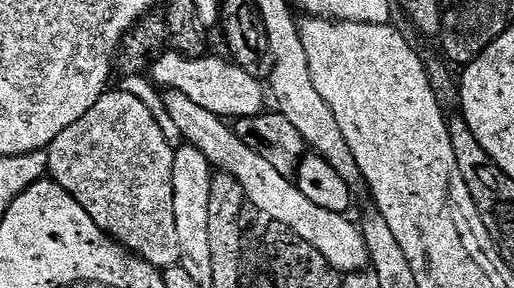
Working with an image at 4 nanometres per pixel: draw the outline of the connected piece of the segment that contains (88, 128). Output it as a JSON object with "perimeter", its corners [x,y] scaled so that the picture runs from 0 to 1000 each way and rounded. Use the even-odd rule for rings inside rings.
{"perimeter":[[[212,309],[185,351],[185,365],[177,365],[177,378],[169,378],[169,392],[161,392],[161,406],[154,406],[154,420],[146,420],[146,434],[130,434],[130,448],[123,448],[91,514],[93,604],[105,635],[138,670],[138,684],[169,726],[169,753],[177,753],[193,795],[298,927],[323,934],[352,910],[333,642],[339,521],[339,500],[317,476],[317,448],[309,448],[302,406],[294,406],[294,378],[286,378],[278,351],[245,316]]]}

